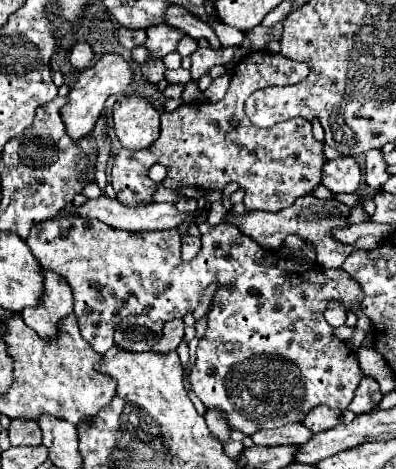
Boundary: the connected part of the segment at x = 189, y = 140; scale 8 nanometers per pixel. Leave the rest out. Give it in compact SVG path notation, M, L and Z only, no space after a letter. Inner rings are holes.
M267 51L249 53L233 67L231 85L223 101L211 105L207 101L181 105L171 113L161 115L159 139L139 151L121 149L111 167L111 185L117 199L123 205L145 205L149 203L157 183L147 177L147 169L155 163L167 167L167 177L161 181L163 187L199 187L199 189L223 189L227 183L237 181L245 193L247 211L281 211L291 207L297 197L309 195L321 185L321 167L327 161L323 155L323 143L311 135L311 125L305 119L289 119L277 123L271 129L255 127L243 111L243 97L269 85L291 85L299 83L309 75L305 63L291 61L283 55L271 55ZM229 117L239 119L239 127L227 123Z

